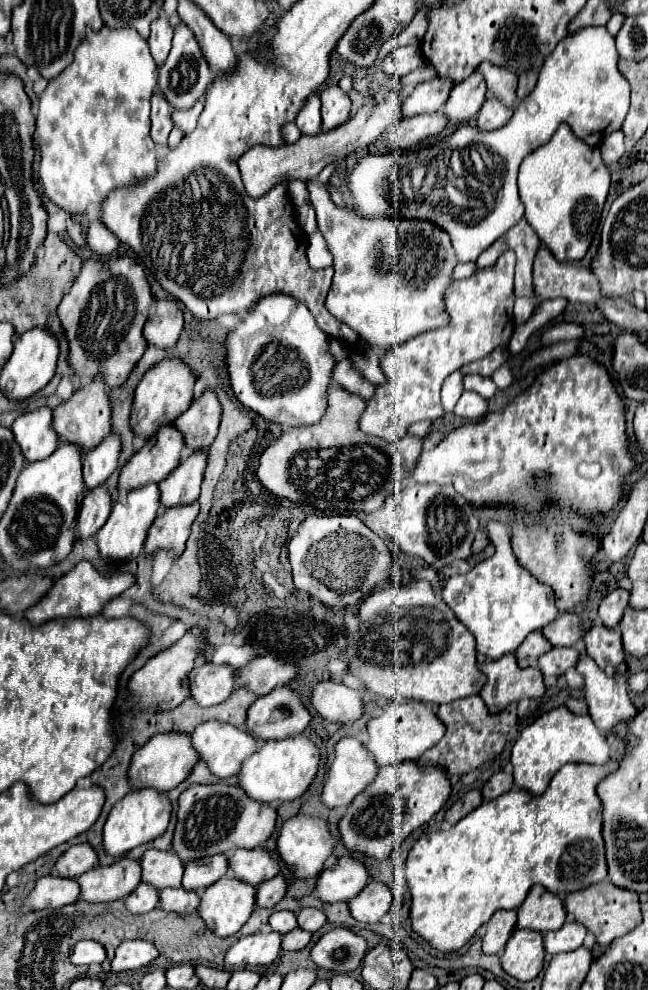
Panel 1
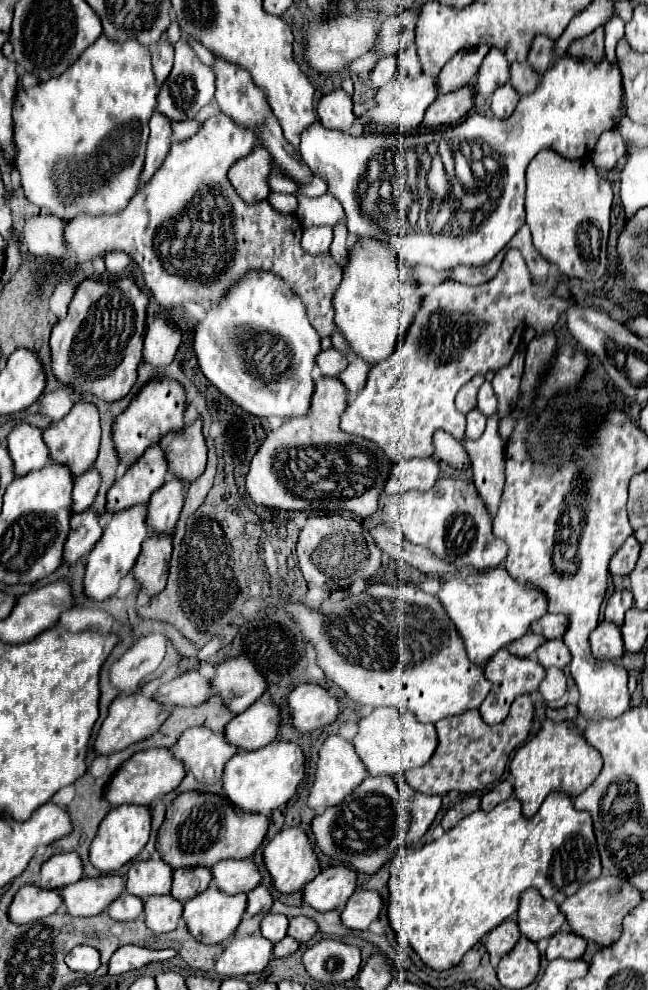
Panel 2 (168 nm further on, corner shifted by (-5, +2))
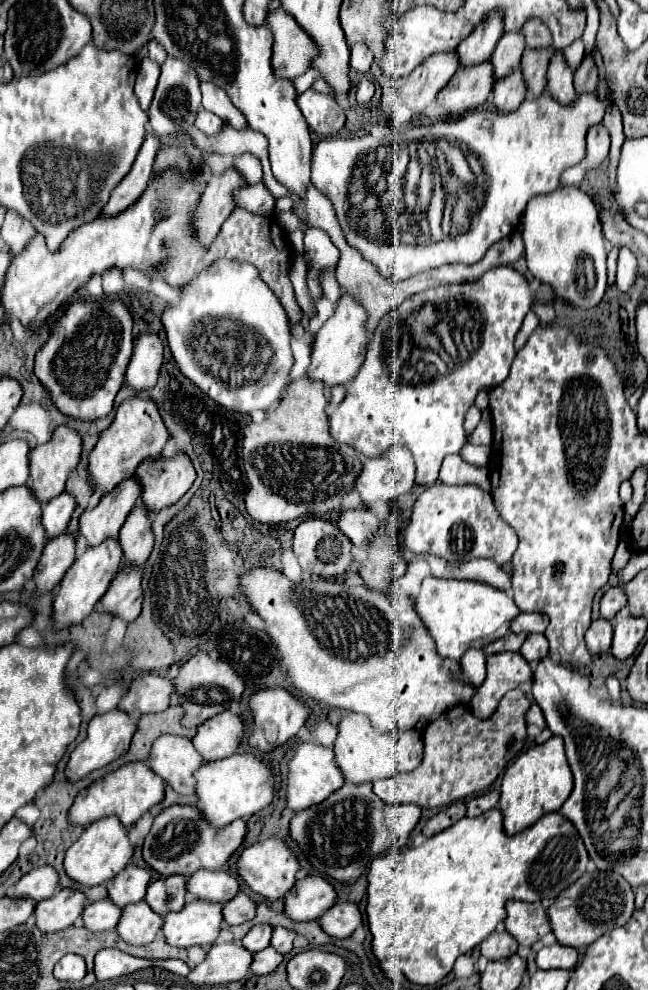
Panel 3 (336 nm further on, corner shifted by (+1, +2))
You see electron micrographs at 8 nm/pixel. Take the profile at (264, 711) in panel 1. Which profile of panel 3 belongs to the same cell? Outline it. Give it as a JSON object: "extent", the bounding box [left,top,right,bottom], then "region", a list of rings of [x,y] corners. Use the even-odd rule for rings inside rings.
{"extent":[194,710,244,762],"region":[[[224,710],[216,718],[210,718],[202,726],[198,726],[198,734],[194,736],[194,746],[200,750],[206,762],[222,760],[240,748],[244,738],[244,720],[240,714]]]}

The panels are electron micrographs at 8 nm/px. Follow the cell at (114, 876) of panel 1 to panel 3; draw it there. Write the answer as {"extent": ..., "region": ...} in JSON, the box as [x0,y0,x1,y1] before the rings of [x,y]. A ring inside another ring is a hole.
{"extent":[36,888,88,932],"region":[[[62,888],[52,898],[36,904],[36,926],[44,932],[58,932],[64,930],[80,918],[82,910],[86,908],[88,898],[84,892],[74,888]]]}

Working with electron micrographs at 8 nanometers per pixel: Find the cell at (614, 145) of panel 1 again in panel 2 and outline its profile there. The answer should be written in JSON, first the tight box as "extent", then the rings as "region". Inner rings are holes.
{"extent":[590,128,626,176],"region":[[[616,128],[606,130],[598,142],[596,148],[590,154],[590,160],[594,162],[594,166],[598,166],[598,172],[604,176],[608,170],[612,170],[618,160],[626,154],[626,144],[624,138],[620,136],[620,132]]]}

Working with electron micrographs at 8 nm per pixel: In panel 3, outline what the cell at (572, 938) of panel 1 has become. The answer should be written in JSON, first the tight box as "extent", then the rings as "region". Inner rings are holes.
{"extent":[536,944,578,970],"region":[[[550,944],[544,946],[538,954],[536,954],[536,964],[542,970],[550,970],[550,968],[566,968],[572,970],[578,962],[578,950],[572,946],[564,946],[564,944]]]}

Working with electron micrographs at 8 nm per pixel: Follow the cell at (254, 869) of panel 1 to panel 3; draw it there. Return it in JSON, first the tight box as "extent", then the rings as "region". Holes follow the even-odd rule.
{"extent":[188,870,238,904],"region":[[[198,870],[188,878],[188,892],[200,900],[226,904],[238,894],[238,888],[238,878],[226,870]]]}

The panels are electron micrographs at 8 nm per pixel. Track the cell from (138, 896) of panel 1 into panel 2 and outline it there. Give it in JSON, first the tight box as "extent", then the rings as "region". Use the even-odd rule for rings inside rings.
{"extent":[108,894,142,922],"region":[[[124,894],[120,898],[116,898],[110,908],[108,908],[108,916],[112,920],[118,922],[126,922],[126,920],[136,920],[142,914],[142,900],[132,896],[132,894]]]}

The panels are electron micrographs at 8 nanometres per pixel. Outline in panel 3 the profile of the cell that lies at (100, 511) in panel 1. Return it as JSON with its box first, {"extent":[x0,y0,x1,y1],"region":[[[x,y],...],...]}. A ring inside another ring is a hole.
{"extent":[34,532,76,592],"region":[[[68,532],[52,538],[42,554],[42,560],[36,568],[34,582],[38,592],[52,590],[60,584],[66,570],[72,566],[76,558],[76,538]]]}

